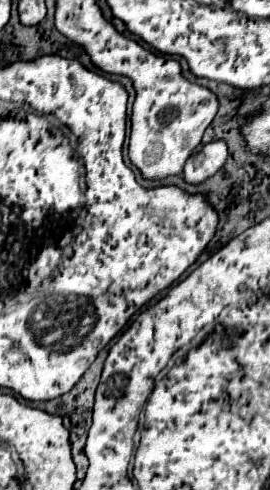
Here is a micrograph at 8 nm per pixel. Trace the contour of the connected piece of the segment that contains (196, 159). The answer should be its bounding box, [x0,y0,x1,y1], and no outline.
[183,140,227,184]

